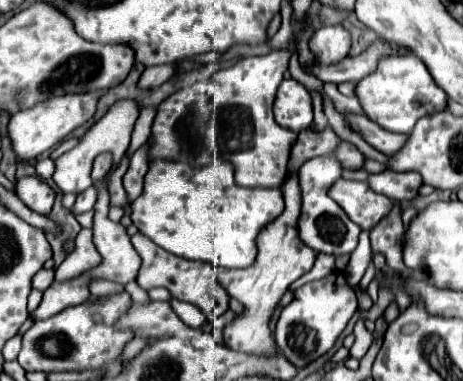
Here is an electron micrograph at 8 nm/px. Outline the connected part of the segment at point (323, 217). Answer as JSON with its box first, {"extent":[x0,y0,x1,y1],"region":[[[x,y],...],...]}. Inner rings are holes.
{"extent":[298,154,360,254],"region":[[[334,154],[330,156],[318,156],[310,158],[298,168],[298,178],[302,186],[302,214],[298,220],[298,234],[302,242],[312,246],[316,252],[326,252],[326,254],[350,254],[358,246],[358,236],[360,228],[346,216],[346,212],[328,196],[330,186],[342,178],[342,164]]]}

